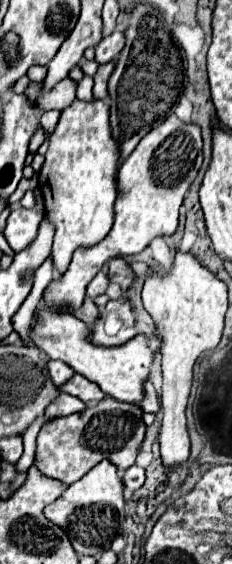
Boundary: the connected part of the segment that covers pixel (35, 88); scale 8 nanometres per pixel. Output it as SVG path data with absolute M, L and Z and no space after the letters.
M67 78L67 80L61 80L51 92L43 94L41 92L41 84L31 82L29 88L25 90L25 94L33 102L37 102L41 110L49 110L49 108L51 110L63 110L63 108L67 108L77 98L75 96L75 88L77 88L77 82L71 80L71 78Z

